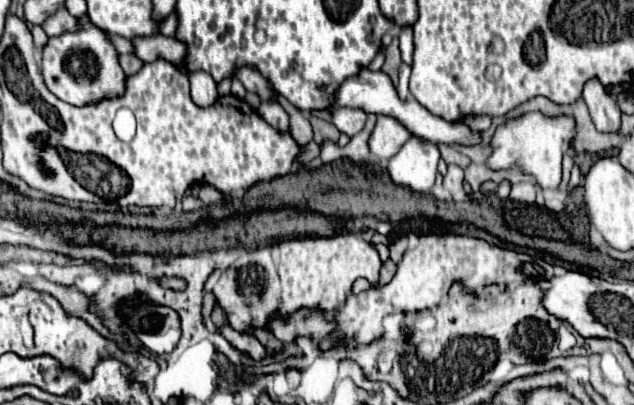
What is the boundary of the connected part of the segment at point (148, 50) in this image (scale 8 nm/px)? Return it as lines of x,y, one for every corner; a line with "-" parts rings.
152,35
142,39
132,39
136,47
136,55
144,63
152,63
156,59
164,59
176,67
186,69
188,59
188,47
176,37
164,37
164,35

